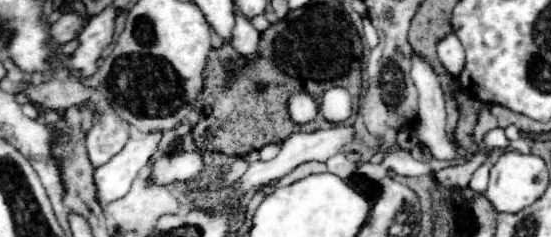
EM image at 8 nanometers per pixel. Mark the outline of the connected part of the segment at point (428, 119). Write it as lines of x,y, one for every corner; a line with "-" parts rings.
414,55
412,61
412,79
420,91
420,125
414,131
436,159
456,159
460,157
458,145
446,137
446,109
440,79
422,57

